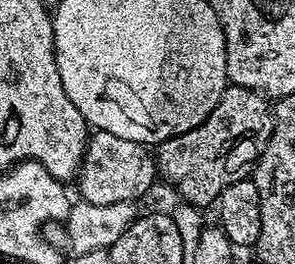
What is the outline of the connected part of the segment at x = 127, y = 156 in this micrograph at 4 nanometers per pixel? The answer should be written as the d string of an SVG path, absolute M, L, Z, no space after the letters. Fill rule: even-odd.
M95 130L87 140L78 182L78 197L89 204L138 203L139 198L145 197L151 185L157 182L155 159L152 151L142 142L124 140L121 136L113 136L113 132Z

